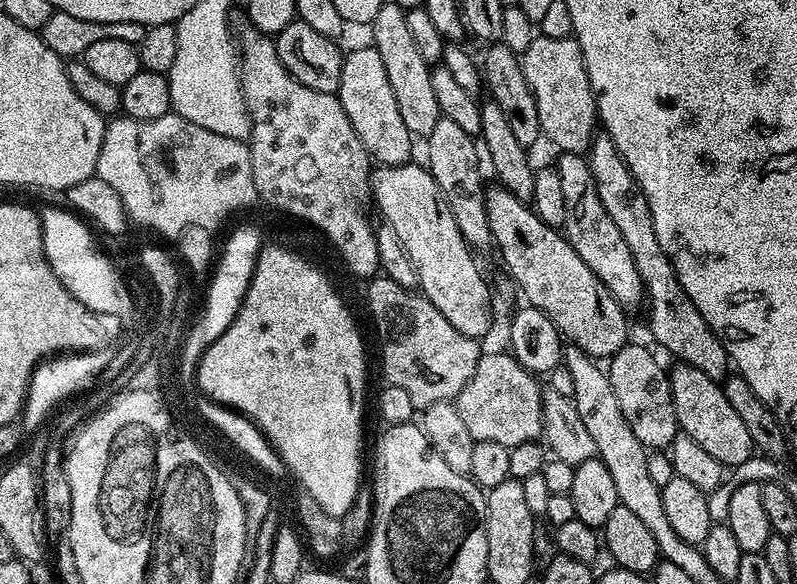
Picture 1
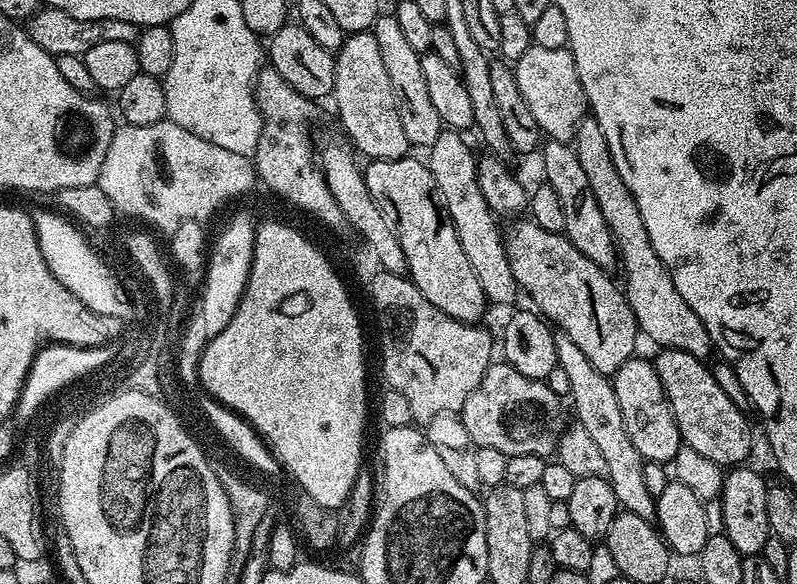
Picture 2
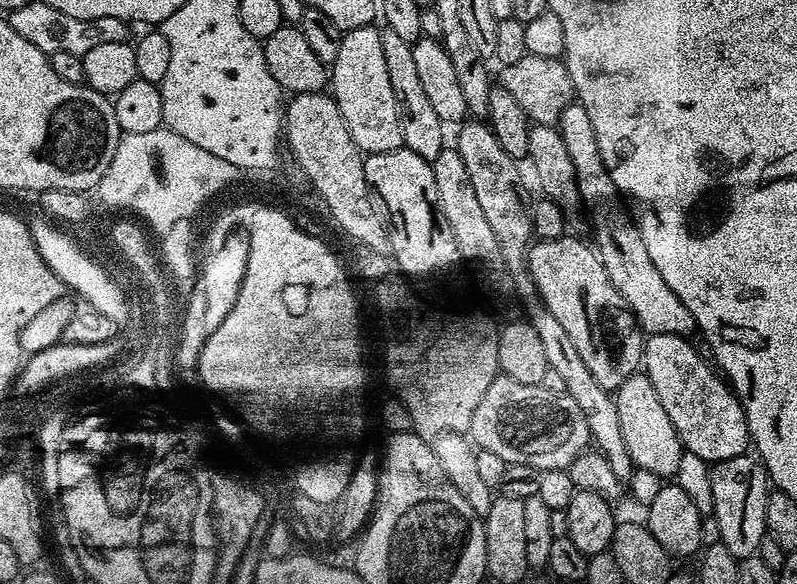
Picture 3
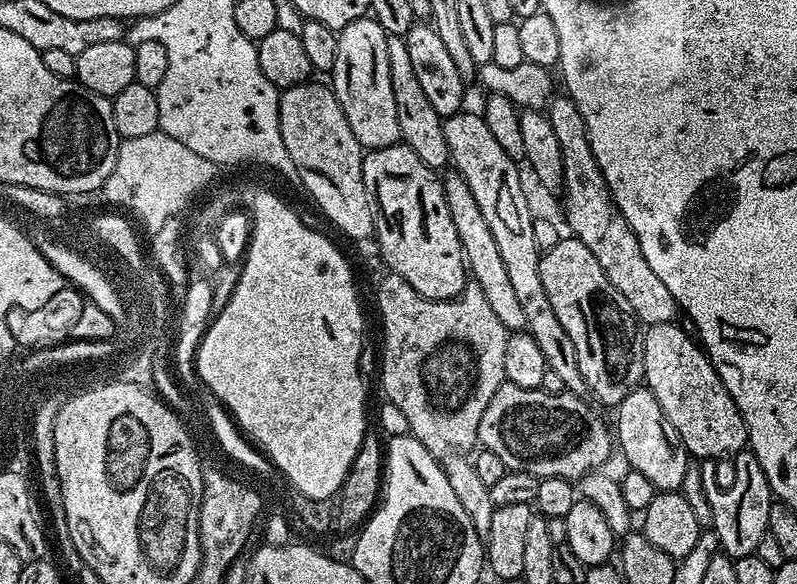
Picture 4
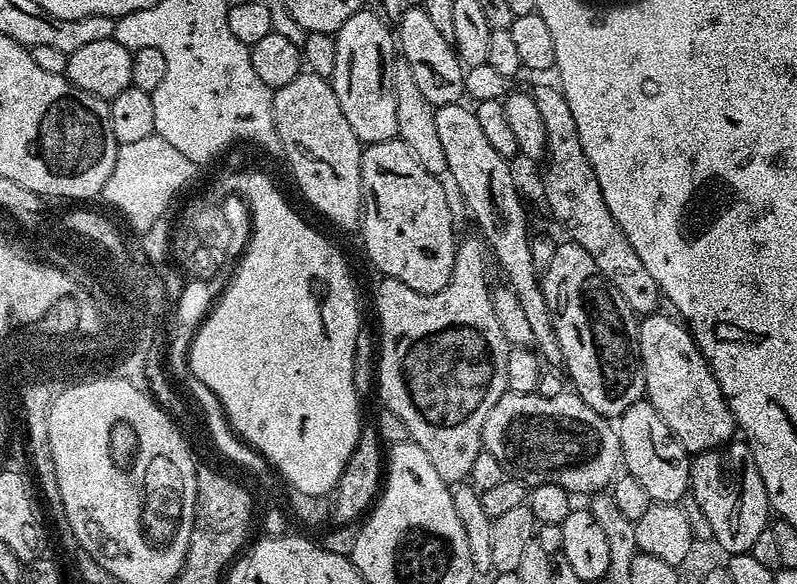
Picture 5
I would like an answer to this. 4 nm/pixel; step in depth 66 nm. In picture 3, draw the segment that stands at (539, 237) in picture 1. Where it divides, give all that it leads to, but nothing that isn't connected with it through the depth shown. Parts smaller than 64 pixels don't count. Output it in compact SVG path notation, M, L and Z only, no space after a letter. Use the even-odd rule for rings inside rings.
M571 234L553 240L537 239L528 250L528 273L534 278L534 286L546 310L550 310L550 314L554 314L554 318L558 318L559 324L566 329L566 334L570 334L582 362L586 362L590 374L594 374L598 386L615 390L622 386L622 382L626 382L626 378L630 378L630 374L637 372L644 359L645 337L630 306L626 306L622 294L614 290L614 282L610 282L595 247L588 245L587 248Z

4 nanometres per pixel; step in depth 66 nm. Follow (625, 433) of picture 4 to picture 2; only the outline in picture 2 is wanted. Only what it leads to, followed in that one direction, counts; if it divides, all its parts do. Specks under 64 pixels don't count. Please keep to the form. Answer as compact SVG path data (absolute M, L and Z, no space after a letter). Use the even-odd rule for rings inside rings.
M651 359L627 360L618 366L616 372L611 373L610 379L618 406L622 409L622 422L626 422L626 434L630 434L630 442L634 442L634 447L638 449L638 454L642 454L644 461L653 460L667 465L678 454L682 441L655 363Z

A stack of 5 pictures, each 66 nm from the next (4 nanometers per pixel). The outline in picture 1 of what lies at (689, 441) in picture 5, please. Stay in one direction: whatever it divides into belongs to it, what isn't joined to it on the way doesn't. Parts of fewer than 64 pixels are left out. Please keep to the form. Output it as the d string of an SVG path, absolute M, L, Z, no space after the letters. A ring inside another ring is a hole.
M683 362L675 366L677 368L671 369L668 381L674 398L674 414L679 431L694 438L694 442L698 442L698 446L702 446L702 450L706 450L710 458L718 458L718 462L723 464L725 469L733 470L750 459L754 455L750 433L746 430L741 415L730 406L723 387L717 380L710 378L710 374L702 374L698 366Z

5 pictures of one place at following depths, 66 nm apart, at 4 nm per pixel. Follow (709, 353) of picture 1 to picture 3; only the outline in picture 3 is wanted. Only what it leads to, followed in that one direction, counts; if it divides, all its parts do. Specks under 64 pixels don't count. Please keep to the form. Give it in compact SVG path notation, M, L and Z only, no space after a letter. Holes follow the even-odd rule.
M578 102L568 104L566 110L562 110L558 127L562 142L566 142L566 151L574 162L580 203L592 215L592 228L596 231L596 254L610 282L614 282L614 290L622 294L626 306L630 306L645 333L691 337L697 331L694 314L690 314L682 298L678 298L678 294L674 294L674 290L666 286L662 274L658 274L658 266L654 266L654 261L646 250L646 242L642 242L642 234L635 219L625 209L625 213L620 209L622 197L614 186L614 178L610 178L610 170L606 170L606 162L602 162L602 154L598 150L594 126L590 123L590 114L586 114L586 106Z

